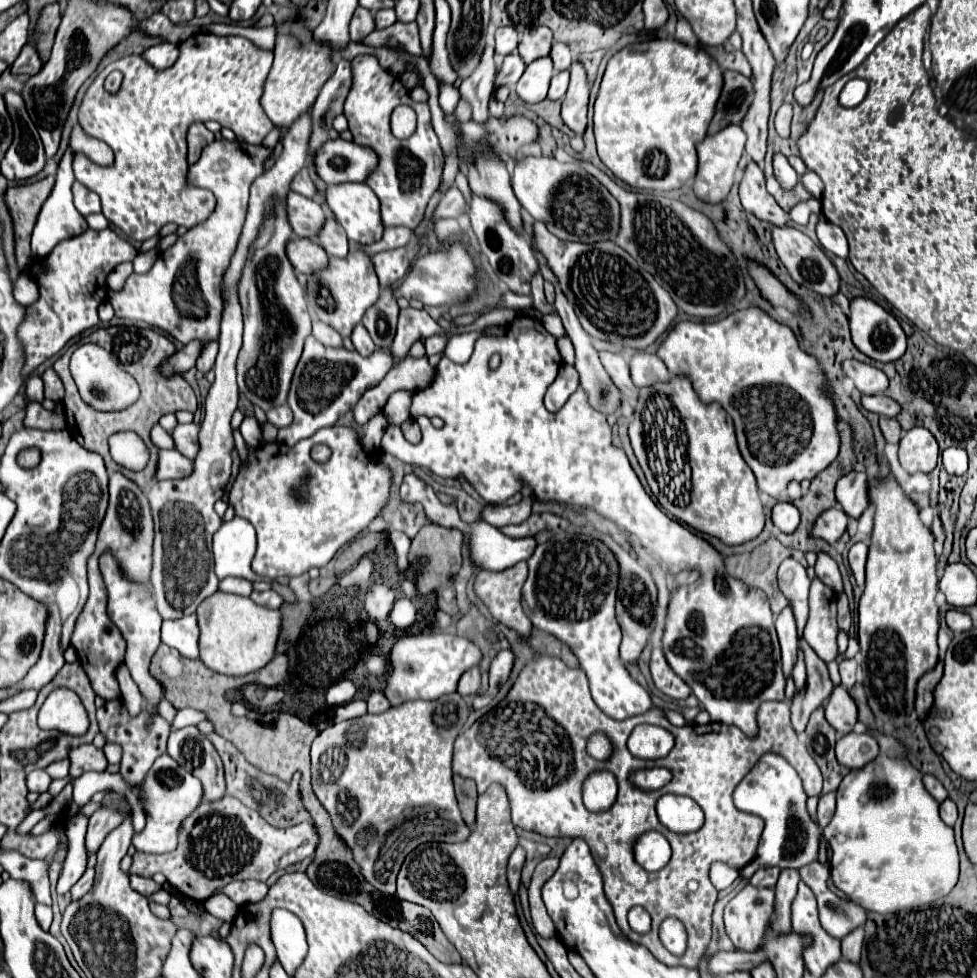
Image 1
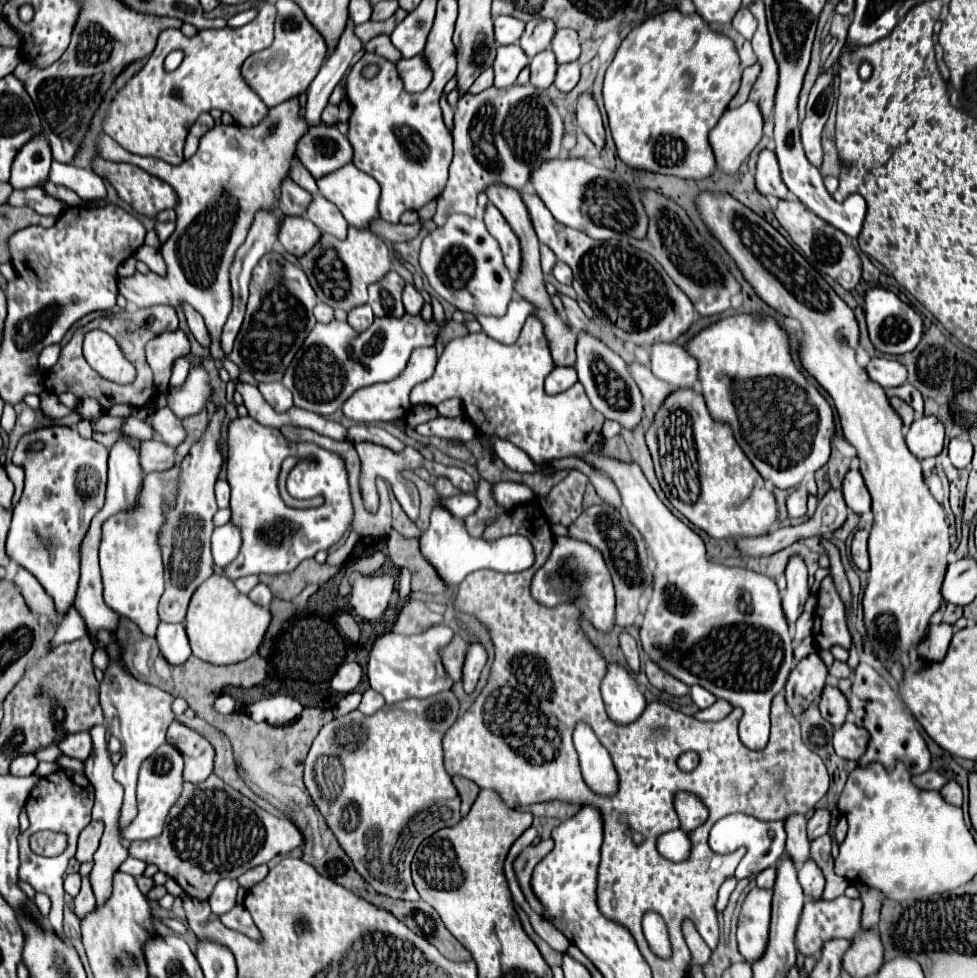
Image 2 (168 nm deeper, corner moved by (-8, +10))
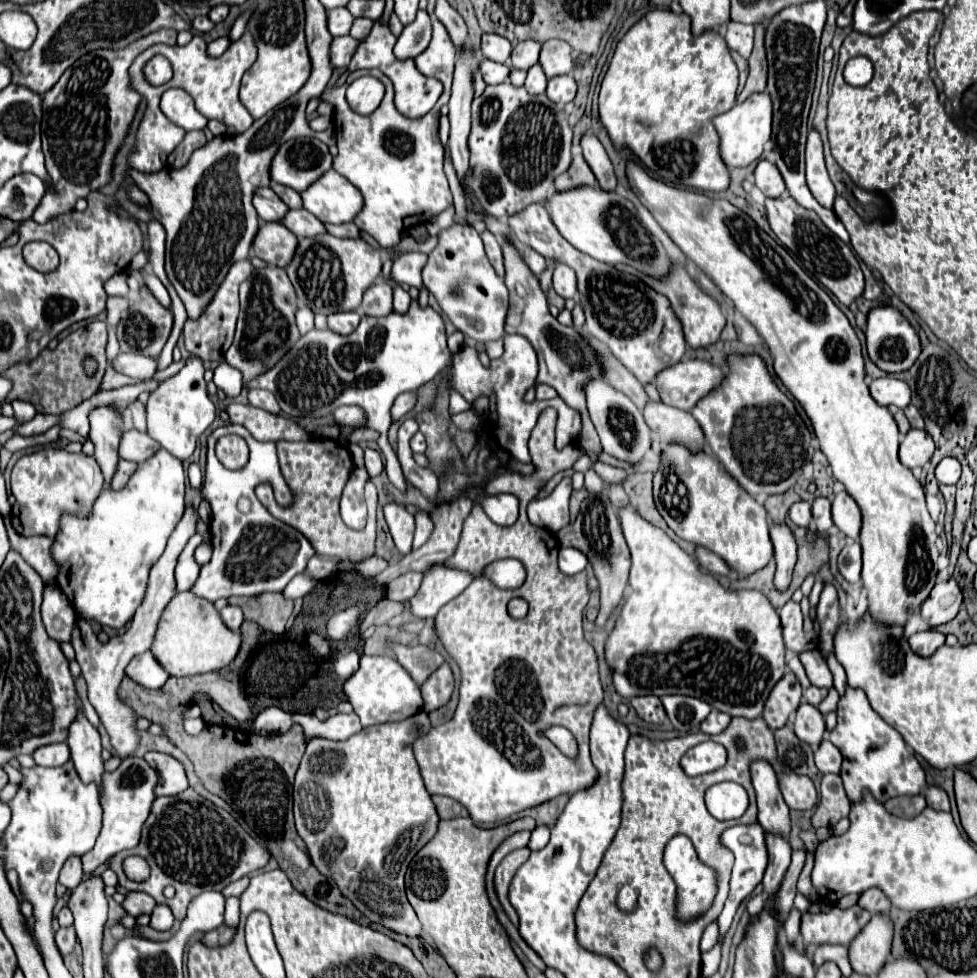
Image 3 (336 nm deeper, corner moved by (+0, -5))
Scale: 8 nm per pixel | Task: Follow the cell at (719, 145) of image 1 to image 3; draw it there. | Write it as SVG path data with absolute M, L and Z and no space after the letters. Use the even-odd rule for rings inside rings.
M754 92L744 102L736 104L732 110L714 118L714 124L720 134L720 154L728 168L748 166L758 160L764 152L764 144L770 140L772 132L772 100L768 92Z

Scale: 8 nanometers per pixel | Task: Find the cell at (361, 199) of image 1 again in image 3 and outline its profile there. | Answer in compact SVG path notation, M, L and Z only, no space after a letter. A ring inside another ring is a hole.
M330 170L324 172L314 184L302 190L304 208L318 216L320 222L342 224L352 222L364 206L362 194L342 174Z

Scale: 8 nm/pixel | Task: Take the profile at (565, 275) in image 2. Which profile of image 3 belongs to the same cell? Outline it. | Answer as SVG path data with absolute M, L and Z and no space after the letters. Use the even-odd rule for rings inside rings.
M558 264L554 268L554 290L562 296L562 298L574 298L576 296L576 284L574 284L576 276L574 270L566 264Z

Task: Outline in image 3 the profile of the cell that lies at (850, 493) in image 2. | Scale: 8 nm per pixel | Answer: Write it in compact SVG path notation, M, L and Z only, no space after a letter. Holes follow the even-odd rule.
M844 490L840 494L836 494L836 498L832 500L832 520L842 534L846 534L848 538L858 538L860 508L858 508L858 504L854 504L850 494Z

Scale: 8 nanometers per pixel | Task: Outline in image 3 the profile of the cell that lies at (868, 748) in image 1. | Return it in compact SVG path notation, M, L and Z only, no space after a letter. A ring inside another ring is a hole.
M824 738L820 742L820 748L814 752L814 762L822 774L828 774L828 772L838 774L842 764L842 754L828 738Z

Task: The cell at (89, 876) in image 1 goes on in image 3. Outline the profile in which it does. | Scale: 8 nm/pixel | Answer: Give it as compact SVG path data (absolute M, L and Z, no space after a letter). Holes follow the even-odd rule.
M60 928L54 934L54 942L56 942L56 946L58 946L58 950L60 950L62 956L72 954L74 944L76 944L76 932L74 932L74 928Z

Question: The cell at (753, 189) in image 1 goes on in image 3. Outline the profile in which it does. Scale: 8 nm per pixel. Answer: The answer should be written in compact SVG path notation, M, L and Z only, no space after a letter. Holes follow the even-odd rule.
M760 160L754 176L756 176L756 186L764 192L764 196L780 198L786 192L786 184L784 184L782 174L778 172L776 164L772 164L768 160Z

